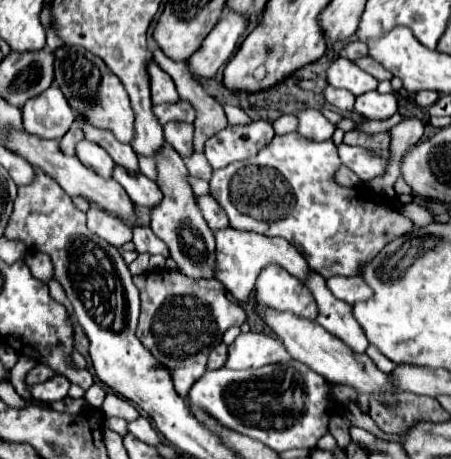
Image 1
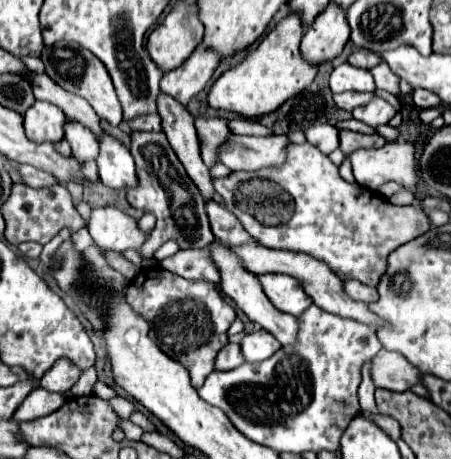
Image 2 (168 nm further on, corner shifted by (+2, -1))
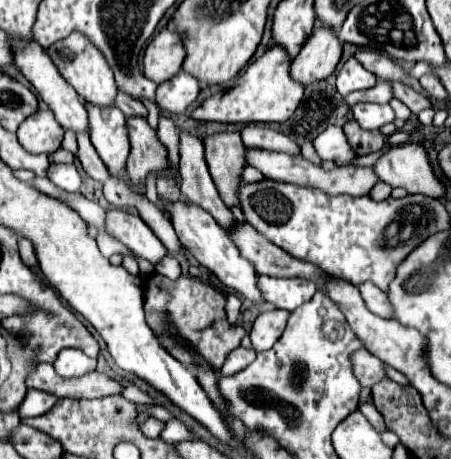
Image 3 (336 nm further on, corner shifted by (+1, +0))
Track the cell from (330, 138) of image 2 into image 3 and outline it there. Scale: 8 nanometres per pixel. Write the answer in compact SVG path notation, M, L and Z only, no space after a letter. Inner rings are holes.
M329 127L325 129L315 141L315 151L321 159L327 159L327 161L333 161L337 165L349 165L357 153L353 151L353 147L349 145L347 141L347 135L343 133L341 127Z

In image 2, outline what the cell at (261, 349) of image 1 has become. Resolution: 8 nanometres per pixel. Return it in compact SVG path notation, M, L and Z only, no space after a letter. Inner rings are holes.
M258 330L254 334L246 334L240 342L240 350L246 362L262 362L270 358L276 350L280 350L280 342L266 330Z

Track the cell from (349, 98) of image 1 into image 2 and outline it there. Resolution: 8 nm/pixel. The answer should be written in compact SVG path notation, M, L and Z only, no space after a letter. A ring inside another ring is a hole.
M342 92L342 94L334 94L334 102L338 108L342 110L354 110L356 106L362 106L364 102L368 102L374 94L362 94L362 92Z

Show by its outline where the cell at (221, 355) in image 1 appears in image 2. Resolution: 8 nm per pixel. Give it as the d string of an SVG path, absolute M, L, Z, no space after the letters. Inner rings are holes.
M226 344L218 356L216 356L216 370L234 370L240 364L244 364L244 358L240 358L240 346L238 344Z

